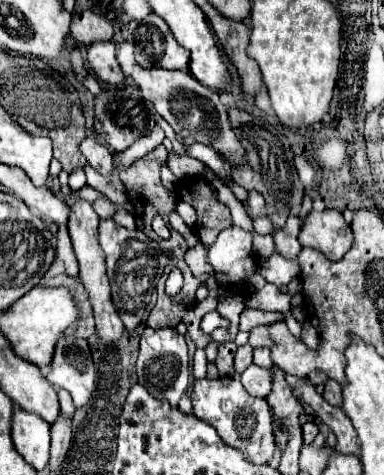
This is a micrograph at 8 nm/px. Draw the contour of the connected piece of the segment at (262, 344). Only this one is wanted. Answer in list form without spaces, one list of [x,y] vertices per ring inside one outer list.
[[[256,326],[250,330],[250,340],[248,344],[252,348],[272,348],[274,346],[274,340],[270,338],[270,330],[268,326]]]

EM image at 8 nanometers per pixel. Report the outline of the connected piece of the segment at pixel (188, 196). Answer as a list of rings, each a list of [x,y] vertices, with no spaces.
[[[200,176],[184,178],[176,186],[178,198],[188,202],[196,210],[198,220],[194,224],[194,232],[198,240],[208,248],[216,240],[216,236],[232,224],[228,206],[216,200],[216,196],[210,190],[210,184]]]

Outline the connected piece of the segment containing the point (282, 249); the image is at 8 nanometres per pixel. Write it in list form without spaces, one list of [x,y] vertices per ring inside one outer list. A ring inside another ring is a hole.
[[[288,216],[286,226],[282,228],[282,234],[274,234],[274,242],[276,242],[276,250],[282,256],[298,256],[298,252],[302,250],[302,246],[298,244],[298,232],[300,232],[302,220],[298,216]]]

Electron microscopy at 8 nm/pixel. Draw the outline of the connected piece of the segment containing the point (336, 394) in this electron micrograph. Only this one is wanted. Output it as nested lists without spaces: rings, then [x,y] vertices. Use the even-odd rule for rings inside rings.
[[[326,380],[324,394],[322,394],[332,406],[340,406],[342,402],[342,386],[336,380]]]

